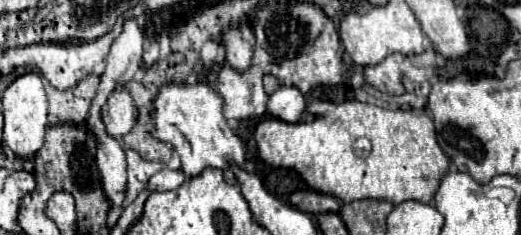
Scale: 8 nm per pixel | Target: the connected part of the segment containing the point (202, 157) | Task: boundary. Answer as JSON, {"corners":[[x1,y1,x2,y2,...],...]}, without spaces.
{"corners":[[169,81,159,87,157,97,151,103,151,121,153,137,163,143,171,143,181,157,181,169,187,177,199,175,207,167,227,169,229,161,235,161,239,167,245,165,245,145,241,139,227,127,227,121,221,113,223,99,207,83,177,83]]}

